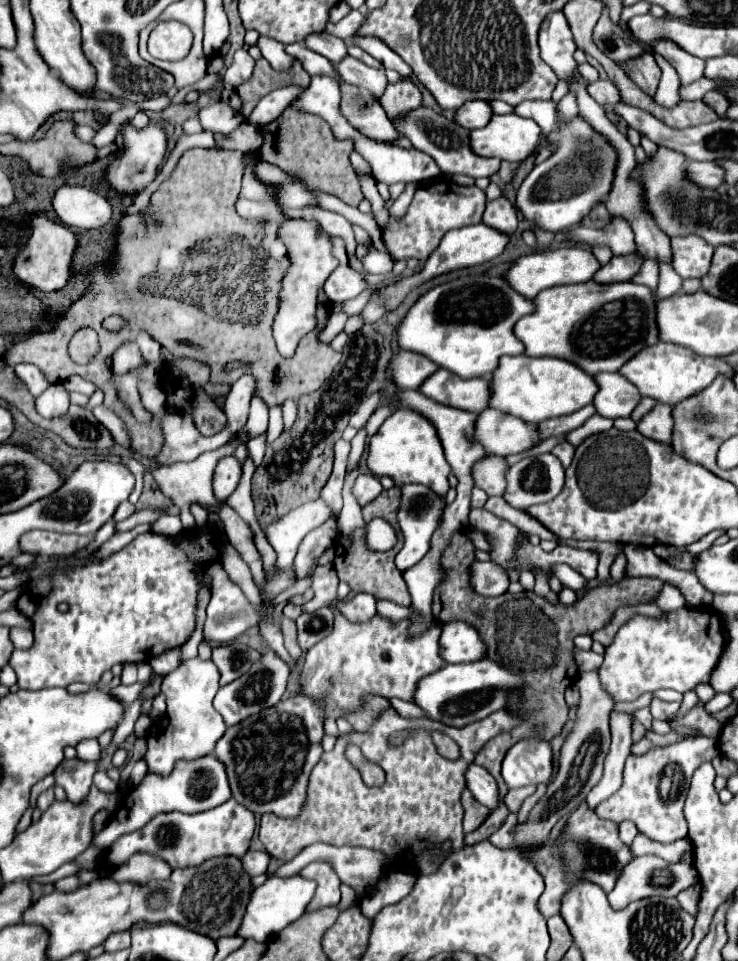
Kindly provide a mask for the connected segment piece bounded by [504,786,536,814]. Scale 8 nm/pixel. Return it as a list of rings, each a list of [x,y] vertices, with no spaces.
[[[528,786],[528,788],[520,788],[520,790],[508,790],[508,794],[504,796],[504,802],[506,802],[506,806],[508,806],[510,812],[518,814],[522,802],[524,802],[530,794],[534,794],[534,792],[536,792],[536,786]]]

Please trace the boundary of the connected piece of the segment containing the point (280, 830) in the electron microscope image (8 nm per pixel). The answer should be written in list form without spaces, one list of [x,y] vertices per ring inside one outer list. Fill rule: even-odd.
[[[390,708],[368,732],[352,732],[340,736],[334,750],[322,754],[320,762],[310,774],[308,800],[302,814],[298,818],[278,818],[276,814],[264,814],[260,822],[260,840],[266,852],[272,858],[280,860],[292,860],[314,842],[326,842],[332,846],[364,846],[382,850],[392,856],[392,864],[400,864],[404,852],[408,868],[412,868],[414,860],[424,850],[438,848],[438,844],[444,840],[452,840],[452,850],[460,850],[464,846],[464,810],[460,804],[460,794],[466,786],[464,772],[468,764],[474,762],[480,746],[484,746],[500,732],[512,730],[516,724],[520,724],[520,718],[510,710],[498,710],[484,720],[454,728],[430,718],[406,720]],[[402,730],[410,732],[408,738],[402,744],[392,746],[390,736]],[[434,730],[444,732],[456,740],[462,752],[462,758],[458,762],[450,762],[436,752],[430,736]],[[348,744],[360,746],[362,754],[370,762],[376,762],[384,768],[386,782],[382,786],[372,788],[360,780],[360,772],[342,754],[344,746]]]

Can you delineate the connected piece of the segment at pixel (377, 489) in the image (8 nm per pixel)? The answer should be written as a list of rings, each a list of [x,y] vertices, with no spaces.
[[[360,474],[358,480],[356,480],[356,486],[354,486],[354,496],[358,498],[360,506],[366,506],[368,502],[372,502],[380,492],[382,492],[382,484],[376,476],[372,474]]]

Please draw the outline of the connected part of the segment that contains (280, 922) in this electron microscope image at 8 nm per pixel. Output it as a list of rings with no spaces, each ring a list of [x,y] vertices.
[[[294,874],[288,878],[278,878],[278,876],[268,878],[262,886],[254,888],[252,898],[246,908],[246,914],[242,918],[242,926],[238,930],[238,936],[254,938],[258,942],[266,942],[266,938],[276,936],[276,932],[284,930],[288,924],[296,922],[304,914],[308,902],[314,896],[314,890],[316,890],[316,882],[302,878],[300,874]]]

